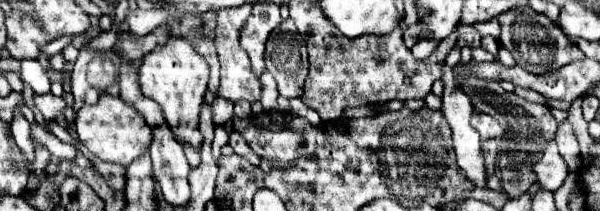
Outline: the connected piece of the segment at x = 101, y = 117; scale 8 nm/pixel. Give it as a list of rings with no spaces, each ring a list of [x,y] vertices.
[[[103,94],[99,102],[93,106],[79,108],[75,112],[75,126],[77,126],[79,140],[95,156],[99,156],[103,162],[115,162],[121,166],[129,166],[129,162],[139,158],[143,150],[149,148],[153,136],[151,126],[145,122],[145,118],[141,118],[141,114],[137,114],[131,106],[125,106],[121,98],[109,94]]]

